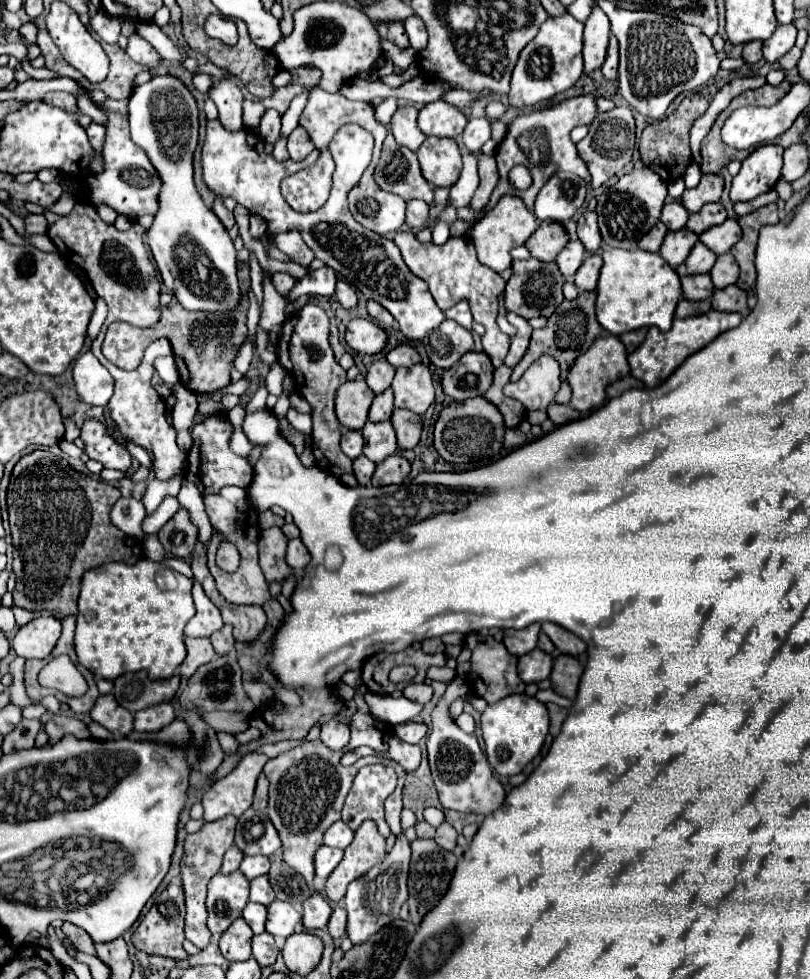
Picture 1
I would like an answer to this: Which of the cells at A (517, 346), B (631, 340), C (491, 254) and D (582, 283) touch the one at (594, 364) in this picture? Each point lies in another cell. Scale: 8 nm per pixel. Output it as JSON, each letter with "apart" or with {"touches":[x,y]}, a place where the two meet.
{"A":"apart","B":{"touches":[623,344]},"C":"apart","D":"apart"}

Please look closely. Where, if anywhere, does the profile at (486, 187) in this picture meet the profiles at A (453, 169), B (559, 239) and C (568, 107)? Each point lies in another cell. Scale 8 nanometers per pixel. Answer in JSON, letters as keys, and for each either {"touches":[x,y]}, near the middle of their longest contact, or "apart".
{"A":"apart","B":"apart","C":{"touches":[496,182]}}

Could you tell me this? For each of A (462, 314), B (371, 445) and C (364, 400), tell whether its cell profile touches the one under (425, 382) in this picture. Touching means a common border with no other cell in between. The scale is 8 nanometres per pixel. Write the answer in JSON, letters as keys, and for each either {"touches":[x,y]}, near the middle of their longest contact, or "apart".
{"A":"apart","B":"apart","C":"apart"}

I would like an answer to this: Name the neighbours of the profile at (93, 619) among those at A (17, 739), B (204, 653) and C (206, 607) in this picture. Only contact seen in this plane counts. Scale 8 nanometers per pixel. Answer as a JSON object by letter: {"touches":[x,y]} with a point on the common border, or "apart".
{"A":"apart","B":{"touches":[185,654]},"C":{"touches":[194,605]}}

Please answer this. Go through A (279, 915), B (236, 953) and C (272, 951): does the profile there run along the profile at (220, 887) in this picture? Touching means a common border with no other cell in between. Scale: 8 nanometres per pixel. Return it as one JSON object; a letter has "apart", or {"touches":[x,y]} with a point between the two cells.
{"A":"apart","B":{"touches":[230,924]},"C":"apart"}

